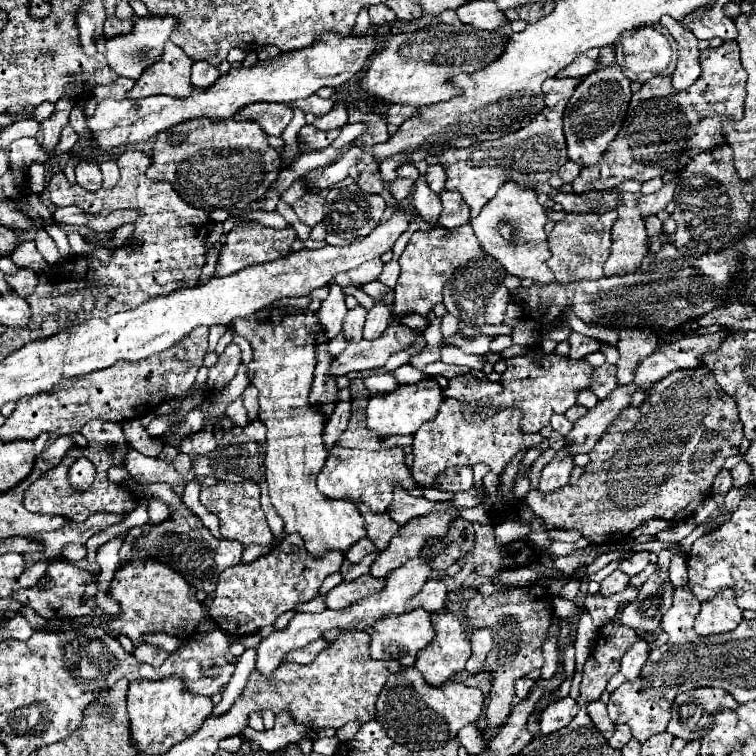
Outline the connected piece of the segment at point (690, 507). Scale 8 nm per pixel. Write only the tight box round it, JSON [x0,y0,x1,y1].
[525,368,743,544]

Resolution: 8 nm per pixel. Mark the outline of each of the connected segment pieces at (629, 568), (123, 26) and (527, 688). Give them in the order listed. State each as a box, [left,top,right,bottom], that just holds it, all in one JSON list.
[[621,552,651,576],[103,18,133,38],[515,678,535,700]]

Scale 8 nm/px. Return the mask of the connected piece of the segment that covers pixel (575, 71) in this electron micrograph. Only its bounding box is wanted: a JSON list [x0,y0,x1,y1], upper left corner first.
[557,48,601,76]

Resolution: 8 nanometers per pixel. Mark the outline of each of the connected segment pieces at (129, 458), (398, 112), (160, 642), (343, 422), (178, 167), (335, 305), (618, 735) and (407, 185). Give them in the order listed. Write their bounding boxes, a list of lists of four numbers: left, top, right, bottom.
[[125,448,185,486],[385,106,417,130],[145,634,179,654],[323,388,351,450],[147,120,281,210],[319,284,347,340],[609,726,633,750],[389,178,413,200]]

